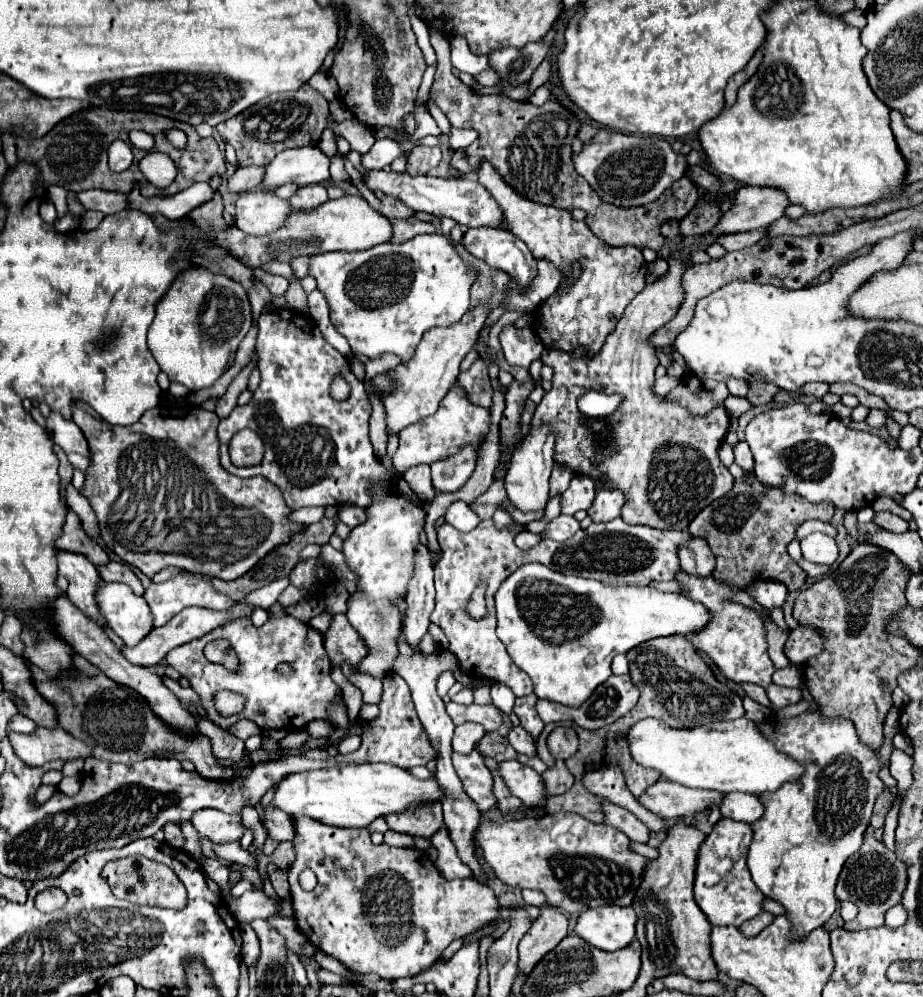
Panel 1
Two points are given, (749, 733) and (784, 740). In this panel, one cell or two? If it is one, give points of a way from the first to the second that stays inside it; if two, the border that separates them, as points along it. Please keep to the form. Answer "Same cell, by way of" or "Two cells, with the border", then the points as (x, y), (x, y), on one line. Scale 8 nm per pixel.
Two cells, with the border (758, 723), (762, 735), (765, 735), (766, 739), (769, 739), (770, 743), (773, 743), (777, 750), (802, 762)

